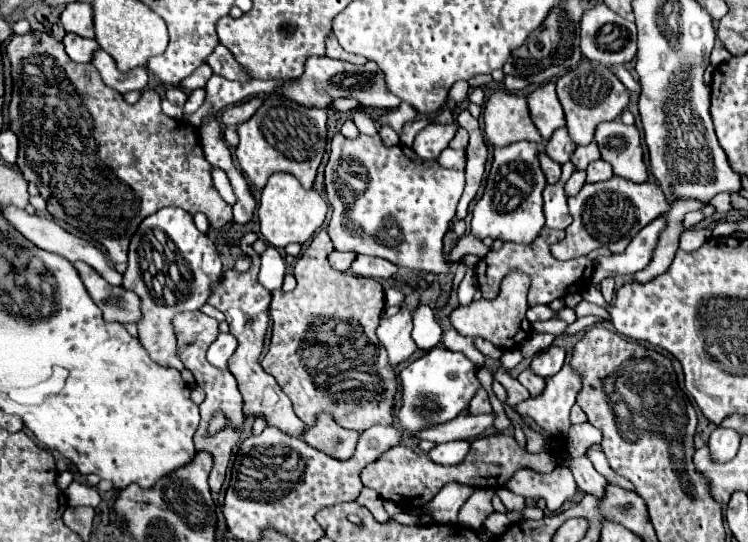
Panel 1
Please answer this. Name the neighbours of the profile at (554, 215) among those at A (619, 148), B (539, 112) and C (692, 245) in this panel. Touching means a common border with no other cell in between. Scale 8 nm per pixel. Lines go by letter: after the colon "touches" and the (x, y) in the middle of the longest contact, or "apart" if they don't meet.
A: apart
B: apart
C: apart

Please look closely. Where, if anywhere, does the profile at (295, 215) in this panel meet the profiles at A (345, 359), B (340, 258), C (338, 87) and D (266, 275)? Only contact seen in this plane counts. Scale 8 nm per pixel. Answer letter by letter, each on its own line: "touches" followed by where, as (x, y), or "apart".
A: touches (314, 233)
B: apart
C: apart
D: touches (275, 246)

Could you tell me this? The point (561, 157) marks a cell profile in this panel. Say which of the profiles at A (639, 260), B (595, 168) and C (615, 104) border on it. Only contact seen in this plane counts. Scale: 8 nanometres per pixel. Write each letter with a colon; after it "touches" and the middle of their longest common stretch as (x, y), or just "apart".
A: apart
B: apart
C: touches (569, 136)

